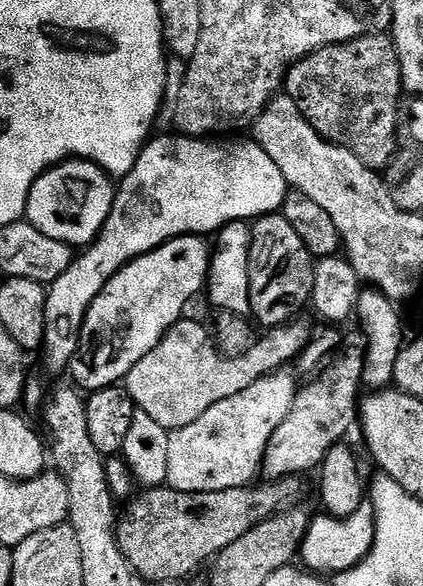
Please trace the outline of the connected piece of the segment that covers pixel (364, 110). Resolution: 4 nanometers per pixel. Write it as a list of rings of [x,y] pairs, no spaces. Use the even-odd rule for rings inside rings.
[[[366,34],[305,56],[287,69],[285,94],[325,141],[353,152],[370,170],[382,171],[396,157],[395,129],[401,126],[399,97],[404,97],[405,91],[394,37]]]

